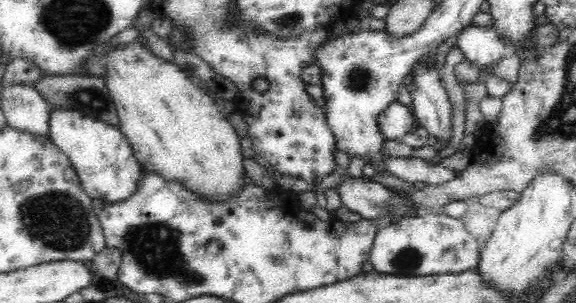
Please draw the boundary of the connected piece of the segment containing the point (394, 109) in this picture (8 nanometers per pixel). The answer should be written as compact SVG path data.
M398 100L391 102L380 113L377 124L381 134L388 141L400 141L405 134L412 132L414 122L413 111Z

